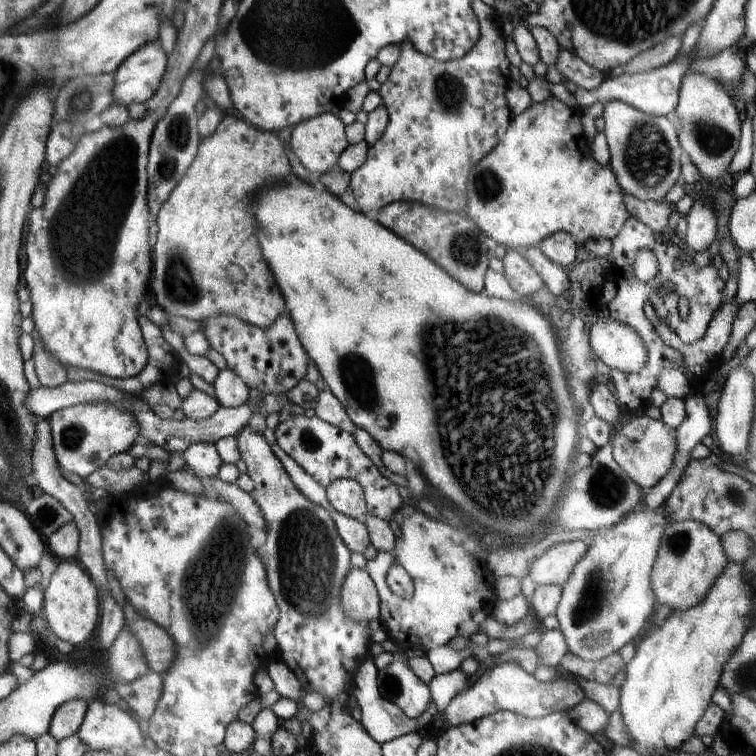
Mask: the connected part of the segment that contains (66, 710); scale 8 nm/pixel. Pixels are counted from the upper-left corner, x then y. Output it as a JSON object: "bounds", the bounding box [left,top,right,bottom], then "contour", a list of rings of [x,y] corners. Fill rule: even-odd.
{"bounds":[48,699,88,741],"contour":[[[84,699],[63,702],[52,715],[48,734],[57,741],[75,735],[83,723],[88,705]]]}

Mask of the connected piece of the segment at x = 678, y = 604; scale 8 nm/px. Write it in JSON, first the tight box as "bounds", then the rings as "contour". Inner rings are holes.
{"bounds":[650,521,729,611],"contour":[[[673,521],[665,526],[661,543],[650,571],[651,589],[656,606],[664,604],[674,611],[699,605],[723,573],[729,560],[723,553],[717,534],[696,521]]]}

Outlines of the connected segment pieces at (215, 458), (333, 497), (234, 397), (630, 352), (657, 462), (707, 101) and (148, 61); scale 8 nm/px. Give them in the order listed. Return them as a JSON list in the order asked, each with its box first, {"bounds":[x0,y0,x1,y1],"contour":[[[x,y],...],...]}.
[{"bounds":[181,443,223,479],"contour":[[[210,443],[190,445],[181,455],[187,468],[200,479],[206,476],[216,477],[223,463],[215,445]]]},{"bounds":[326,479,367,523],"contour":[[[340,479],[326,487],[327,499],[334,510],[364,523],[367,502],[362,487],[352,479]]]},{"bounds":[212,368,250,408],"contour":[[[228,368],[220,370],[212,383],[215,399],[220,407],[236,408],[247,403],[250,389]]]},{"bounds":[589,317,647,374],"contour":[[[609,317],[599,318],[589,328],[589,343],[606,366],[626,374],[638,374],[647,361],[647,350],[639,334],[630,326]]]},{"bounds":[612,414,677,488],"contour":[[[630,414],[631,420],[612,436],[612,456],[615,463],[641,488],[652,488],[673,467],[677,442],[668,431],[664,421],[651,419],[648,415]]]},{"bounds":[668,71,741,180],"contour":[[[688,71],[679,88],[675,112],[668,116],[677,130],[678,140],[686,158],[694,164],[704,180],[726,178],[730,162],[739,151],[741,120],[729,94],[719,82],[707,75]]]},{"bounds":[113,41,167,108],"contour":[[[159,41],[141,46],[115,70],[113,102],[127,108],[132,102],[150,100],[162,82],[166,65],[167,56]]]}]

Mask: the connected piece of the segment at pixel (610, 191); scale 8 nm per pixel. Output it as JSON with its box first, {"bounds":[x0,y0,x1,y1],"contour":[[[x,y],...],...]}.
{"bounds":[463,96,630,249],"contour":[[[555,96],[541,103],[532,103],[528,110],[525,110],[518,116],[511,117],[510,126],[504,133],[503,139],[495,146],[472,170],[468,176],[468,184],[466,184],[467,203],[463,214],[465,214],[474,224],[487,236],[489,241],[494,241],[505,248],[517,249],[525,247],[534,247],[540,244],[543,238],[554,234],[555,232],[567,232],[572,235],[572,238],[581,246],[589,238],[606,238],[613,240],[621,231],[622,225],[630,218],[627,211],[624,196],[625,193],[618,186],[613,170],[608,167],[603,167],[598,164],[589,151],[590,142],[584,142],[581,138],[582,123],[582,108],[568,107]]]}

